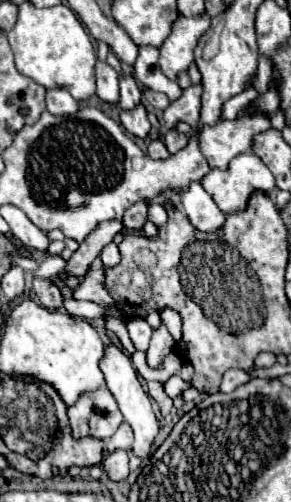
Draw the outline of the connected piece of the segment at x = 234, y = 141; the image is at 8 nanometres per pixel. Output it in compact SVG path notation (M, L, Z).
M256 114L256 116L238 116L236 120L220 120L216 126L204 126L202 130L188 126L186 122L178 122L176 130L192 138L196 134L200 142L200 152L208 160L210 168L226 168L228 162L250 150L252 136L258 132L264 132L270 128L270 116L268 114Z

